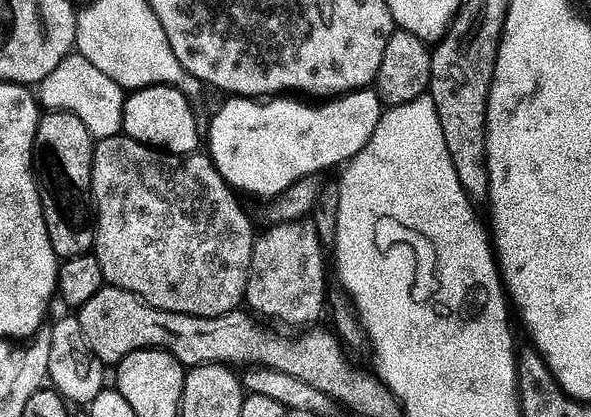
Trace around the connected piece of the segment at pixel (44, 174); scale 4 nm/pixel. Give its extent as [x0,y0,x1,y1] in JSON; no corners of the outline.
[34,112,98,261]

